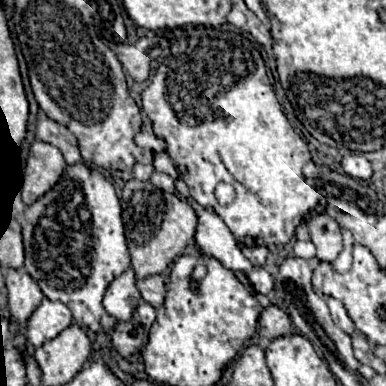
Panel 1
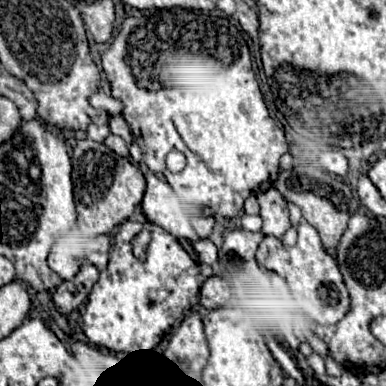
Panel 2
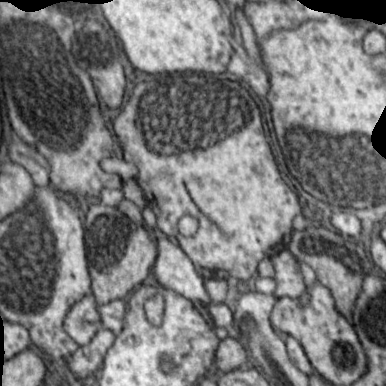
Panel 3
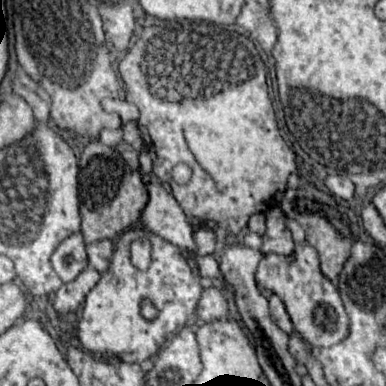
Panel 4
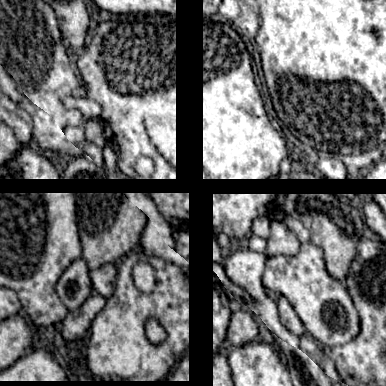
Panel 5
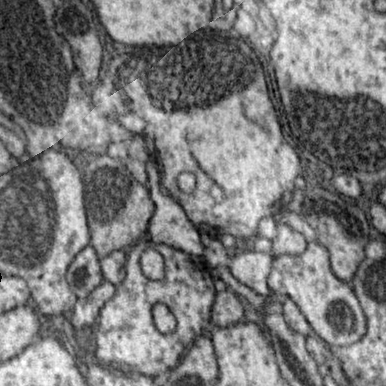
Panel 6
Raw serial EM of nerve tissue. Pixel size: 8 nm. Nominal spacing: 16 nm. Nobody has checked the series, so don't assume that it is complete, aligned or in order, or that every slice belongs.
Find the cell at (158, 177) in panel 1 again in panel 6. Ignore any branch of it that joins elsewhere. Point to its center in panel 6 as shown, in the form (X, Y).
(136, 168)

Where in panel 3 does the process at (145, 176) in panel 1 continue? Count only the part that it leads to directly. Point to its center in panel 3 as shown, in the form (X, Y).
(110, 198)

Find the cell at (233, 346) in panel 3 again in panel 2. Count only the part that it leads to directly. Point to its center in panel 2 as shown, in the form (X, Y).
(215, 293)

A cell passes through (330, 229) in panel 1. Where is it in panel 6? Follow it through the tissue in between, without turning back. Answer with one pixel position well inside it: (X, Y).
(287, 242)

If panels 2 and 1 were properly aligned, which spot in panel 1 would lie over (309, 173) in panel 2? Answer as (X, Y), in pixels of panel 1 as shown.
(334, 179)

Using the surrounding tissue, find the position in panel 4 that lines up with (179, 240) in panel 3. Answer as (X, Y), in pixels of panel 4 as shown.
(172, 187)

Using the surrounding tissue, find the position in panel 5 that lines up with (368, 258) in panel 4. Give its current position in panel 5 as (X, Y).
(373, 253)

